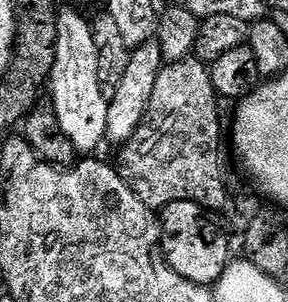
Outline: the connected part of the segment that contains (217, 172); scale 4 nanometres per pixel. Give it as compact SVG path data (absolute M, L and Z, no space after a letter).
M196 57L162 66L151 105L137 132L120 150L119 170L125 183L150 209L163 209L179 201L191 201L208 211L221 213L229 203L225 171L221 168L221 115L217 112L219 96L209 76L209 67Z

